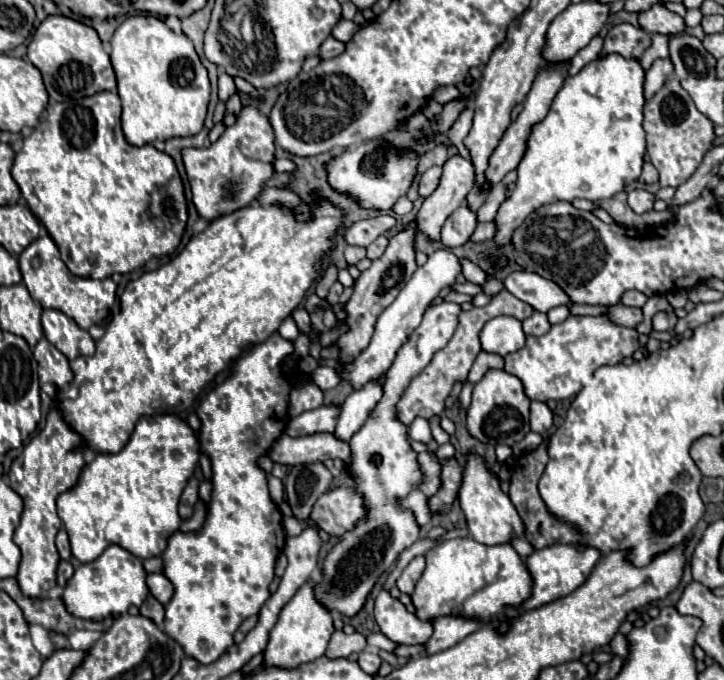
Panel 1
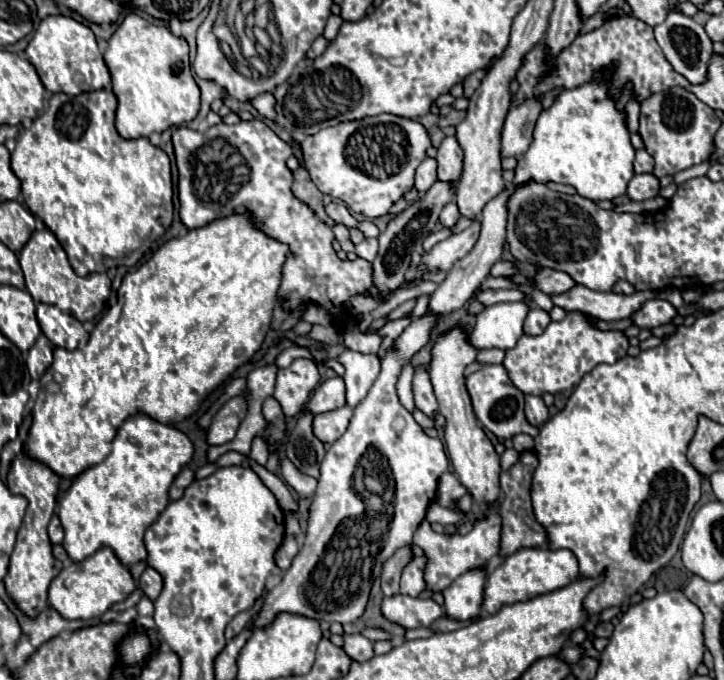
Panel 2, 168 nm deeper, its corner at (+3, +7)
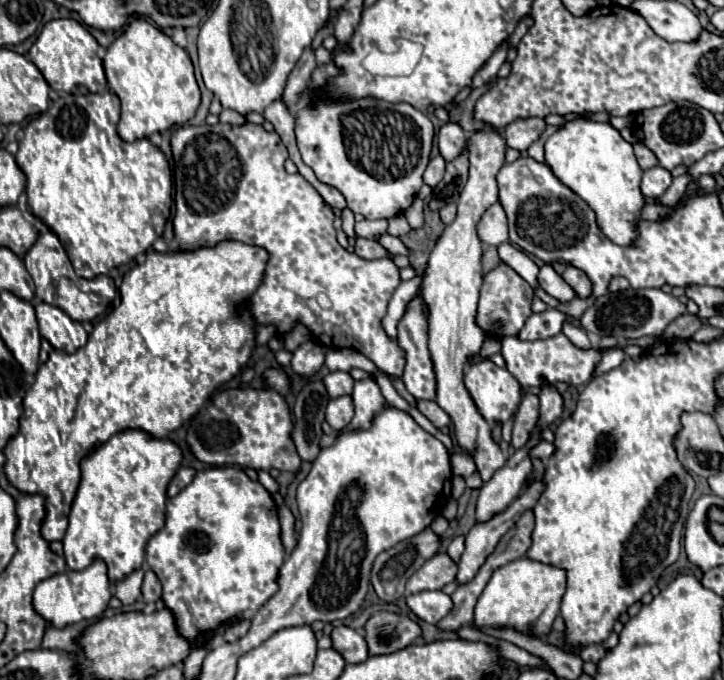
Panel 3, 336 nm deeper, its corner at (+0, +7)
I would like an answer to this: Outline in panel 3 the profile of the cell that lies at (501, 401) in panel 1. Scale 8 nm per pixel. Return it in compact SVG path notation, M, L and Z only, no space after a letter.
M482 361L466 371L464 383L486 421L504 423L516 415L522 387L506 369L496 367L492 361Z

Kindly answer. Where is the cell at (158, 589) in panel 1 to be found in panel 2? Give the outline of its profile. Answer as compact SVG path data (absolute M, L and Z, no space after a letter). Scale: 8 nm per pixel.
M147 567L147 569L143 571L141 579L139 579L139 587L143 589L143 593L145 593L151 601L155 601L155 599L159 597L161 589L163 589L163 579L161 579L161 575L159 575L155 569Z

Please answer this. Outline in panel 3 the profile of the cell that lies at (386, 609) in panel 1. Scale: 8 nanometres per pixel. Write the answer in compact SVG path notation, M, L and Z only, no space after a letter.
M430 591L430 593L414 593L406 597L406 607L426 623L436 625L448 611L452 609L452 599L444 595L442 591Z

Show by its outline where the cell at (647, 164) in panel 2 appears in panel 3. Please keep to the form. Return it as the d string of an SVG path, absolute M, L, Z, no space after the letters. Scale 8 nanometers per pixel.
M636 143L636 145L634 145L634 153L636 153L636 159L638 159L638 163L640 163L642 171L646 171L646 169L650 169L650 167L656 167L656 165L658 165L658 159L654 157L654 153L652 153L650 149L646 149L646 145Z

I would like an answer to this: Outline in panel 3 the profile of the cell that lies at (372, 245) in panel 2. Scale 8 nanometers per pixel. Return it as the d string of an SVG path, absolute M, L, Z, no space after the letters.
M356 239L356 253L362 259L382 259L388 255L388 251L374 239Z

